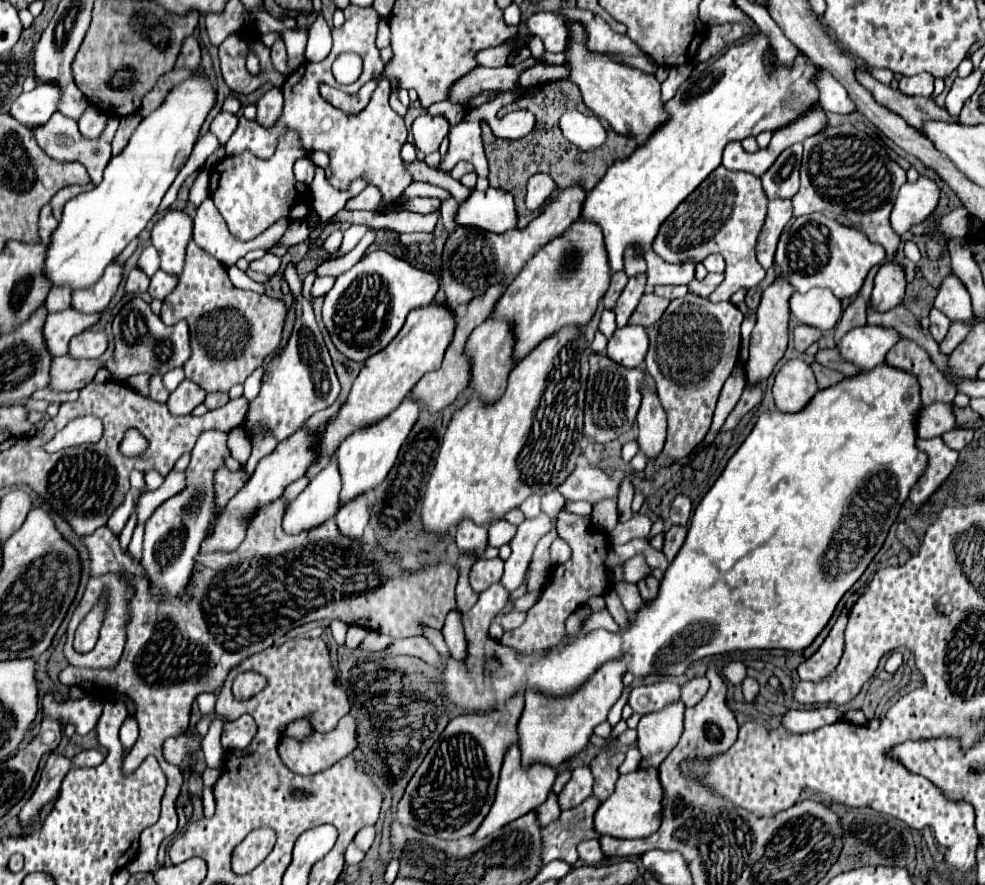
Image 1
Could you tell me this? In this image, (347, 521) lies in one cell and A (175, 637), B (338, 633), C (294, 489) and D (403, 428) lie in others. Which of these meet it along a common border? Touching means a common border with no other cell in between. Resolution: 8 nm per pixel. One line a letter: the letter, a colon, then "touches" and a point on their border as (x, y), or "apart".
A: touches (343, 534)
B: apart
C: apart
D: touches (354, 498)

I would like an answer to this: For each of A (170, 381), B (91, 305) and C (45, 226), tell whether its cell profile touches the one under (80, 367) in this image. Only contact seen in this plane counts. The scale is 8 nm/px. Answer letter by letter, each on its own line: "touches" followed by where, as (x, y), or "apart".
A: apart
B: apart
C: apart

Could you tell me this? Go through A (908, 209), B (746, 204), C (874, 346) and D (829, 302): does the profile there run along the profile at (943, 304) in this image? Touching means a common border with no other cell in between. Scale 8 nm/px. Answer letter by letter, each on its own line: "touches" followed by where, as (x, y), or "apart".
A: apart
B: apart
C: apart
D: apart

